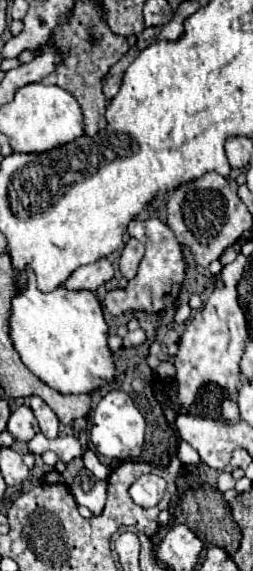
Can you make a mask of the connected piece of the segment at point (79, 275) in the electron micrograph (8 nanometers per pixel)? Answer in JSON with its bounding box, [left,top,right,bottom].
[65,258,113,290]

